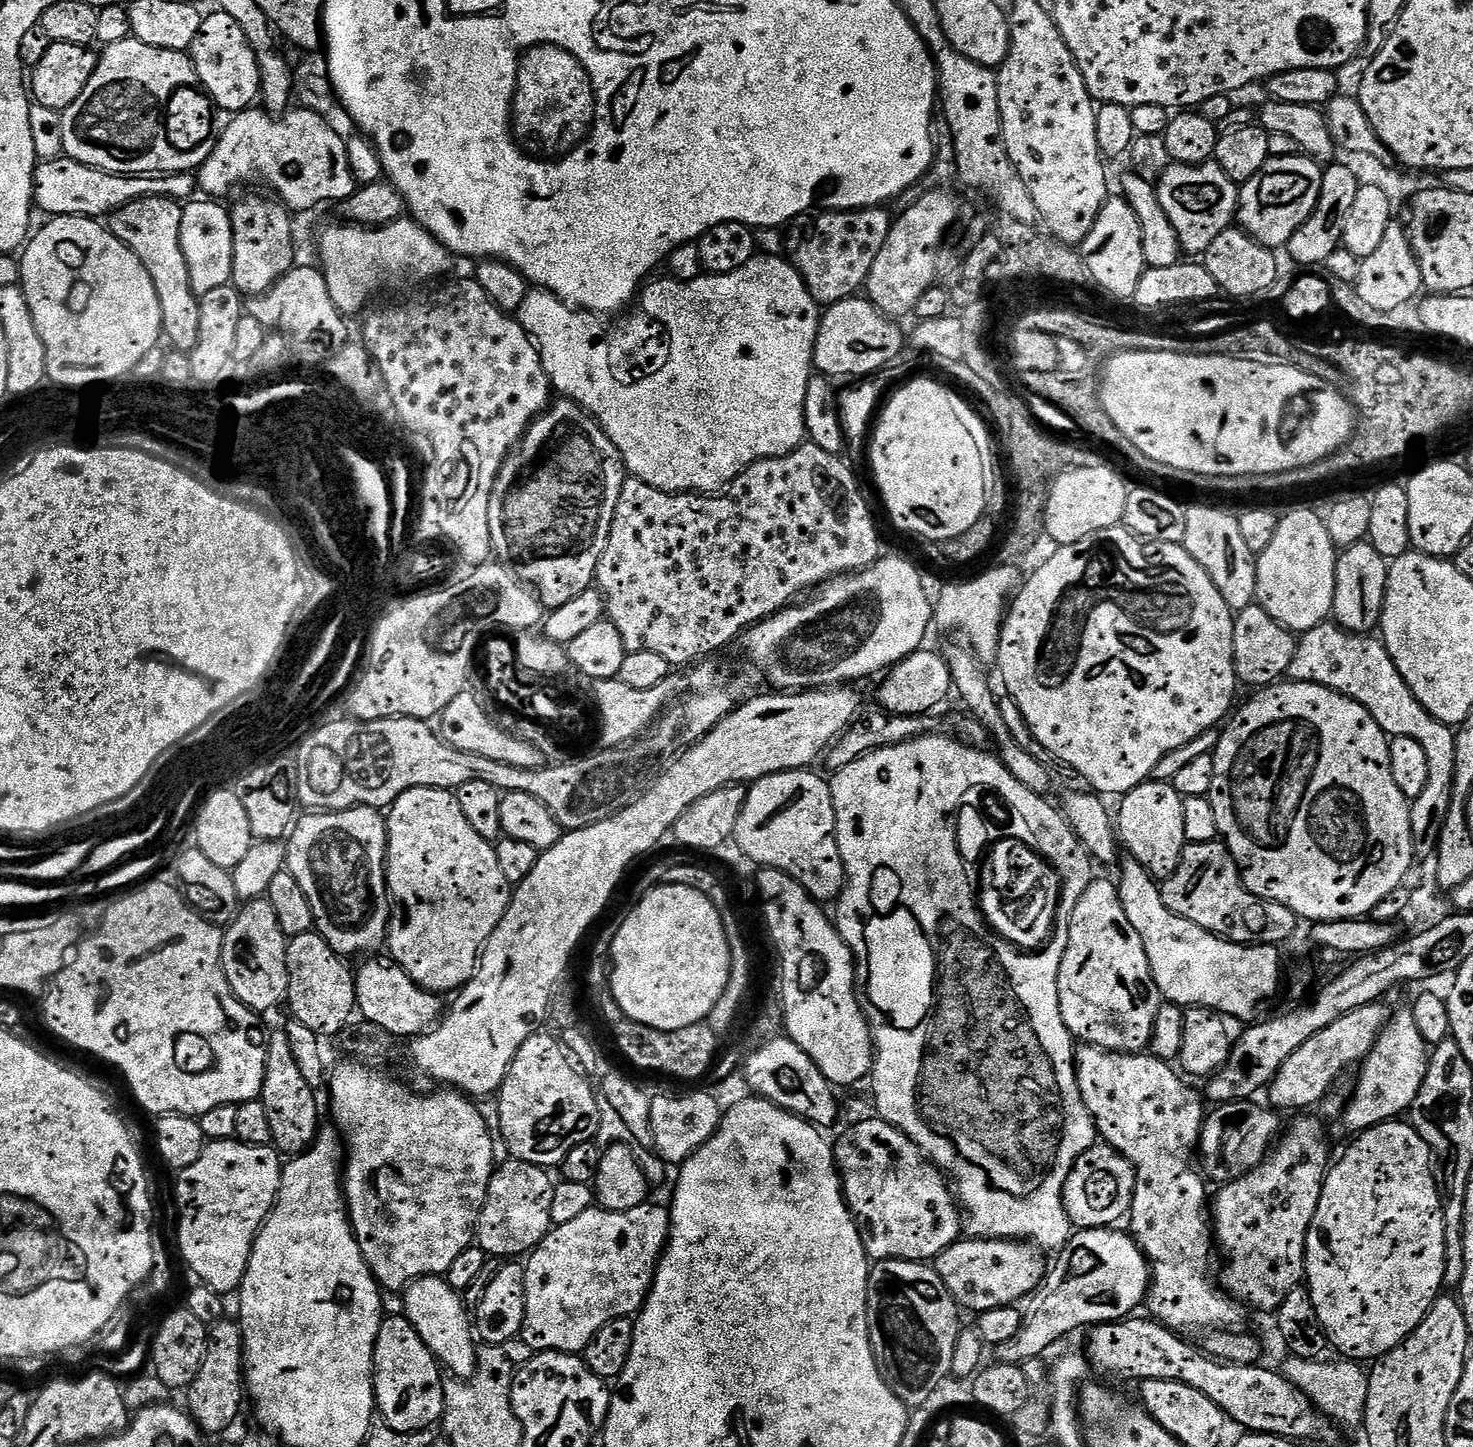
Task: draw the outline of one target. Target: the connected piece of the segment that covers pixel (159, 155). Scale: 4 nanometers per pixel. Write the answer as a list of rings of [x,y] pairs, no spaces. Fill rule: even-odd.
[[[129,38],[122,42],[109,44],[99,53],[94,74],[90,74],[90,82],[86,82],[86,90],[82,90],[82,94],[78,94],[78,98],[74,98],[72,105],[60,113],[60,117],[62,118],[63,155],[67,159],[77,160],[78,163],[85,164],[91,168],[110,172],[113,176],[139,176],[141,178],[148,178],[153,174],[192,172],[199,169],[200,165],[205,164],[208,161],[208,155],[212,153],[213,145],[211,143],[204,143],[208,139],[210,139],[209,141],[213,139],[212,123],[215,122],[216,115],[218,115],[217,109],[214,107],[211,99],[202,91],[202,85],[198,78],[198,70],[194,66],[192,57],[188,52],[162,50],[154,46],[146,46],[146,42],[142,42],[141,40]]]

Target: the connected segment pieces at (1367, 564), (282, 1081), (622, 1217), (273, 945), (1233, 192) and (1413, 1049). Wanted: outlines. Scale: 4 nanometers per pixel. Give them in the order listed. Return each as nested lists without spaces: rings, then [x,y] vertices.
[[[1367,542],[1343,549],[1336,558],[1336,589],[1332,616],[1345,632],[1372,634],[1377,631],[1384,609],[1389,561]]]
[[[287,1031],[271,1033],[268,1036],[268,1057],[262,1099],[266,1106],[266,1114],[270,1117],[272,1144],[281,1153],[305,1152],[316,1141],[316,1134],[322,1127],[320,1104],[316,1101],[316,1096],[318,1096],[317,1089],[312,1088],[310,1082],[302,1078],[302,1070],[298,1070],[298,1061],[294,1058],[294,1050],[288,1041]]]
[[[645,1202],[625,1212],[608,1212],[605,1208],[594,1206],[579,1218],[555,1225],[542,1243],[532,1249],[524,1264],[526,1314],[522,1340],[533,1353],[583,1353],[590,1338],[594,1338],[606,1322],[615,1316],[635,1317],[643,1308],[652,1280],[656,1277],[656,1265],[660,1263],[660,1256],[668,1242],[670,1227],[669,1209],[652,1203]]]
[[[266,898],[247,901],[224,932],[224,973],[234,994],[247,1008],[265,1014],[288,999],[288,940],[278,926],[278,914]]]
[[[1173,163],[1154,184],[1154,195],[1185,253],[1202,254],[1233,223],[1238,203],[1238,185],[1216,165]]]
[[[1411,1007],[1393,1011],[1370,1054],[1359,1065],[1356,1093],[1343,1114],[1342,1124],[1352,1134],[1359,1134],[1375,1124],[1386,1124],[1403,1117],[1400,1115],[1411,1109],[1414,1098],[1418,1098],[1418,1090],[1422,1090],[1429,1055],[1430,1045],[1418,1031],[1415,1011]]]

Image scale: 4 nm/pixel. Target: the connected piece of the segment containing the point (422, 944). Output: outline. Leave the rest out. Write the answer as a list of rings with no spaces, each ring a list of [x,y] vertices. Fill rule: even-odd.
[[[412,788],[390,805],[386,823],[388,825],[388,895],[392,902],[392,918],[388,922],[388,938],[386,941],[387,951],[392,951],[389,952],[391,959],[401,964],[406,970],[406,974],[410,974],[410,978],[414,978],[414,982],[422,985],[427,992],[445,994],[444,992],[453,991],[452,993],[455,993],[463,988],[476,973],[484,945],[488,943],[488,939],[494,934],[498,922],[502,922],[502,918],[508,909],[510,885],[498,867],[498,854],[493,841],[482,838],[482,834],[477,834],[474,831],[474,826],[470,826],[470,822],[466,822],[466,814],[462,814],[462,806],[458,806],[455,791],[447,788]]]

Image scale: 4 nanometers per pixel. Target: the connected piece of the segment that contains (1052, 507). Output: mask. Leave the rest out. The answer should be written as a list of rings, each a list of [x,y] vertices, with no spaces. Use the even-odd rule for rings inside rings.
[[[1107,463],[1093,468],[1069,468],[1057,475],[1046,489],[1046,499],[1042,507],[1043,531],[1053,540],[1053,545],[1073,544],[1098,530],[1117,527],[1123,521],[1129,485]]]

